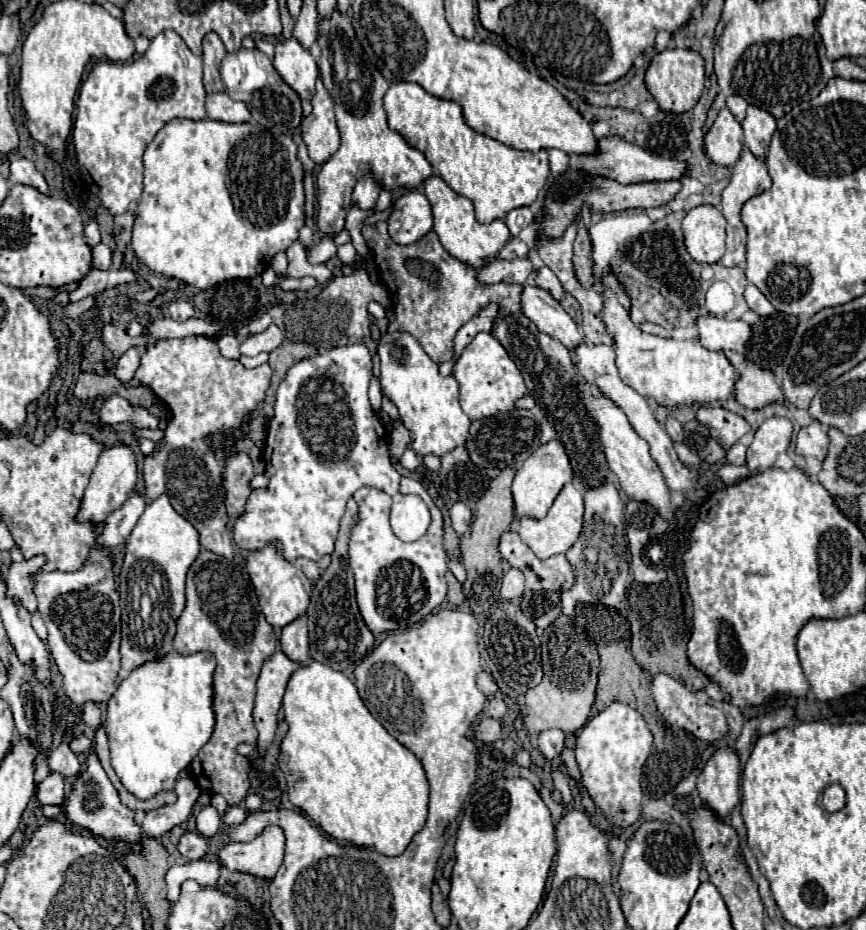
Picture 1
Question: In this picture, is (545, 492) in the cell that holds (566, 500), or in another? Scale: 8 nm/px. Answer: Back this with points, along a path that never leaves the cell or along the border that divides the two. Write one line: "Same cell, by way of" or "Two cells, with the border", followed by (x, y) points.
Two cells, with the border (517, 522), (523, 517), (543, 518), (552, 507), (556, 496), (564, 489), (564, 486), (574, 482)

